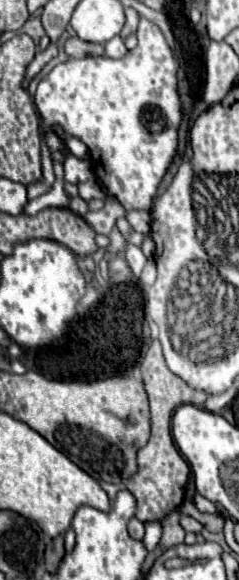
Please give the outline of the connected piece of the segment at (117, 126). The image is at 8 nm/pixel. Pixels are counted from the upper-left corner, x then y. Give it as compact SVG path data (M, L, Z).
M147 18L141 20L137 32L139 44L125 54L125 58L107 58L107 56L87 56L87 58L69 58L67 62L57 64L37 86L35 108L41 118L41 130L45 132L45 144L51 152L53 170L59 182L63 182L63 162L67 158L67 144L61 140L53 128L61 126L65 134L79 138L87 144L93 158L93 172L107 190L109 196L117 198L125 210L149 210L151 200L157 192L159 182L173 164L177 152L177 136L183 118L183 104L177 90L177 70L179 62L165 40L161 28Z

